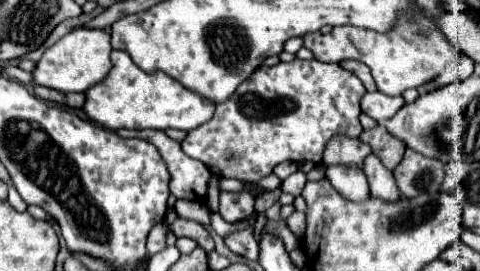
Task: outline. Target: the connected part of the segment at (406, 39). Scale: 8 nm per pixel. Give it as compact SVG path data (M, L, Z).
M419 17L419 21L403 21L391 33L375 33L373 29L355 29L353 25L335 27L331 33L305 33L303 45L313 51L315 59L325 63L341 63L345 59L363 61L377 83L377 89L387 95L401 95L405 89L419 87L437 77L445 65L455 59L453 45L435 29L435 21Z

